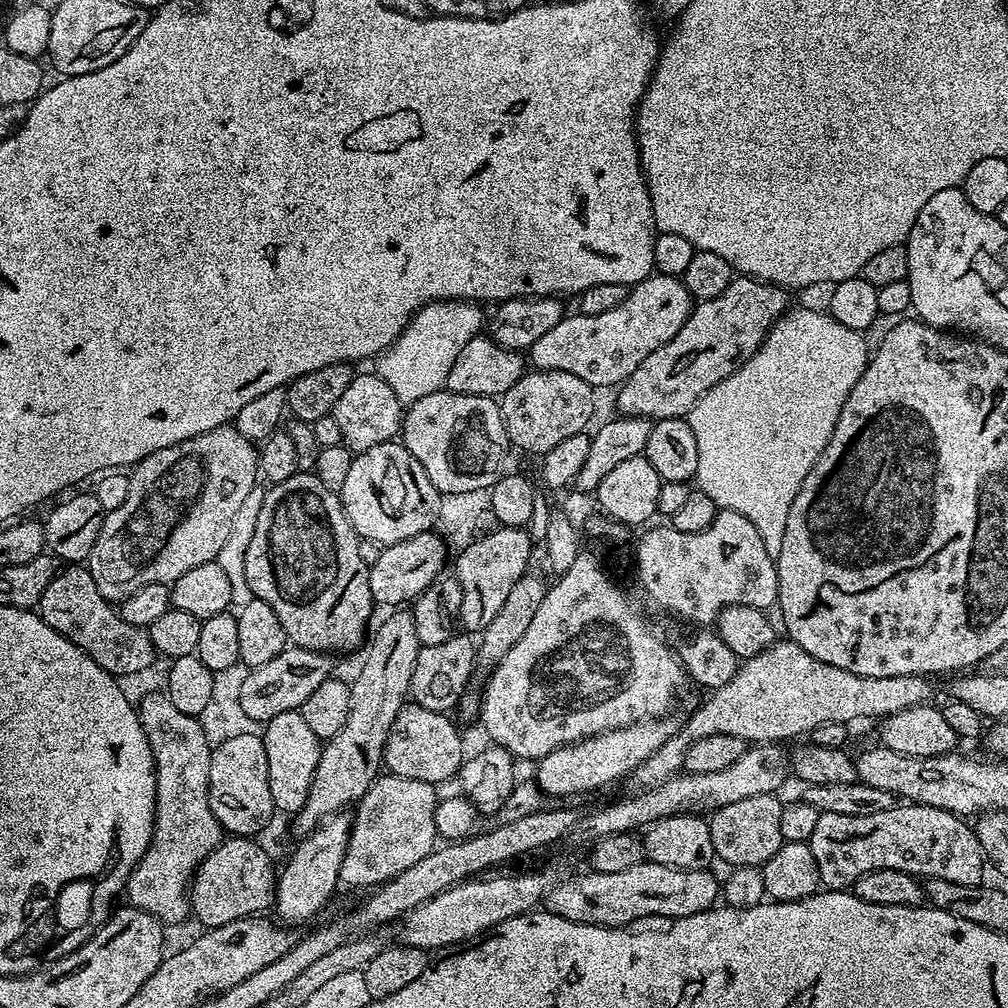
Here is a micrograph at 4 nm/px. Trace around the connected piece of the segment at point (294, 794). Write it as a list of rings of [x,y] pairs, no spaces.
[[[299,710],[283,712],[263,725],[262,735],[266,746],[266,770],[270,770],[270,798],[277,813],[294,814],[306,806],[306,794],[318,766],[322,742],[306,726]]]

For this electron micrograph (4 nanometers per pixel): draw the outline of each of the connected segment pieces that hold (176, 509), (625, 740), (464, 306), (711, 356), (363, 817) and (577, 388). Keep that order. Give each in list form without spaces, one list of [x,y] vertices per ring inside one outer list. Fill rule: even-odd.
[[[234,426],[206,430],[206,434],[198,434],[186,442],[178,442],[166,450],[158,450],[154,454],[150,454],[131,469],[128,481],[130,482],[130,494],[126,494],[126,502],[122,502],[122,506],[118,506],[118,510],[105,515],[102,526],[98,530],[96,544],[90,550],[86,561],[86,567],[92,576],[92,581],[110,602],[124,601],[126,597],[134,594],[136,589],[144,584],[167,584],[171,586],[178,578],[182,578],[182,574],[186,574],[186,570],[194,570],[194,566],[202,566],[215,561],[218,550],[222,550],[222,545],[226,543],[226,538],[230,534],[230,526],[234,526],[234,514],[238,514],[238,509],[241,508],[242,501],[246,499],[246,494],[250,494],[250,490],[257,487],[258,448],[253,441],[246,439]]]
[[[657,718],[655,720],[641,720],[639,724],[631,724],[625,728],[615,728],[609,732],[603,732],[597,736],[591,736],[585,740],[580,740],[577,744],[565,744],[563,748],[554,750],[550,754],[543,756],[535,765],[536,773],[534,779],[543,790],[551,798],[558,796],[576,796],[579,792],[592,792],[595,788],[600,788],[603,784],[612,784],[615,780],[627,777],[642,762],[646,762],[646,758],[650,758],[650,754],[654,754],[654,750],[658,750],[666,742],[666,738],[670,738],[676,733],[677,725],[671,724],[671,719]]]
[[[437,300],[427,304],[412,315],[400,337],[375,357],[376,375],[398,394],[401,405],[418,402],[418,398],[426,398],[426,394],[434,394],[447,385],[458,354],[485,327],[486,316],[480,313],[480,308],[479,303],[470,300]]]
[[[737,275],[730,282],[730,286],[726,286],[726,290],[718,294],[718,298],[699,301],[686,318],[682,330],[678,330],[678,334],[670,338],[670,342],[658,346],[658,350],[654,350],[654,354],[644,359],[642,366],[638,366],[638,370],[634,370],[634,374],[630,374],[624,379],[624,383],[619,385],[617,392],[620,393],[616,396],[616,404],[620,407],[619,415],[645,416],[653,422],[687,417],[692,407],[711,388],[718,386],[718,382],[730,378],[730,374],[738,371],[760,349],[773,324],[789,311],[788,296],[789,293],[776,284]]]
[[[391,774],[377,776],[355,805],[346,858],[342,858],[340,884],[372,890],[402,874],[402,870],[410,870],[414,862],[422,862],[438,844],[437,803],[437,785]]]
[[[528,370],[499,397],[500,413],[506,426],[509,445],[521,453],[543,454],[558,442],[585,431],[592,420],[592,385],[574,378],[566,370]]]

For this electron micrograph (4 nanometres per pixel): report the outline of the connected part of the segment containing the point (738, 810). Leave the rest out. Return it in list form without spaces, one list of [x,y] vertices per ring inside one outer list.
[[[758,794],[758,798],[742,798],[742,802],[730,802],[730,806],[715,809],[708,825],[716,860],[725,860],[732,868],[755,868],[774,858],[786,843],[782,838],[784,804],[780,798],[776,794]]]

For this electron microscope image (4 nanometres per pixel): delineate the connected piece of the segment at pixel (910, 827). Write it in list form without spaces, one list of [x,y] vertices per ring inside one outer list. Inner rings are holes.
[[[900,802],[890,810],[861,816],[821,812],[814,834],[806,843],[814,854],[814,862],[818,862],[821,885],[828,890],[851,889],[854,881],[862,874],[870,874],[870,870],[902,870],[917,878],[946,878],[946,882],[958,882],[958,886],[984,884],[986,880],[986,857],[973,825],[953,812],[925,804]]]

